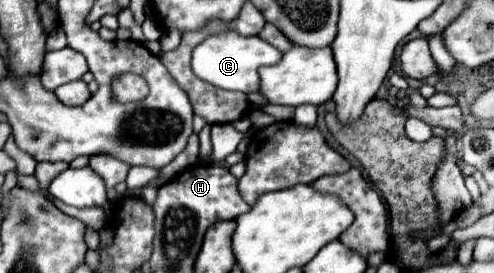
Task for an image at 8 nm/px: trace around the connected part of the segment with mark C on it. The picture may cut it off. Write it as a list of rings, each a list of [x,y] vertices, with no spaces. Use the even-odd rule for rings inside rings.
[[[229,29],[225,33],[209,35],[203,43],[193,49],[193,73],[203,81],[229,91],[253,93],[259,89],[259,75],[257,69],[263,65],[275,65],[281,61],[281,53],[263,41],[261,37],[243,37],[237,31]],[[245,89],[245,91],[243,91]]]

